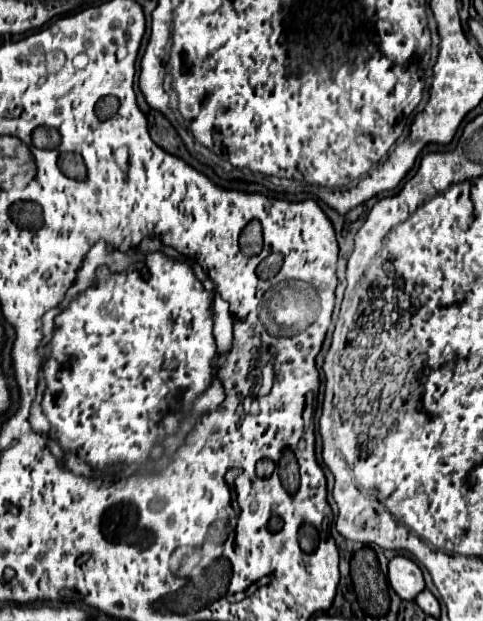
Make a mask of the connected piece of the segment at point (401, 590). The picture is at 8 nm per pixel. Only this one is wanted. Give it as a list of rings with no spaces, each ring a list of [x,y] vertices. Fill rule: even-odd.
[[[405,556],[391,558],[387,580],[389,580],[391,588],[403,600],[415,600],[415,596],[425,588],[423,574],[421,574],[419,566]]]

